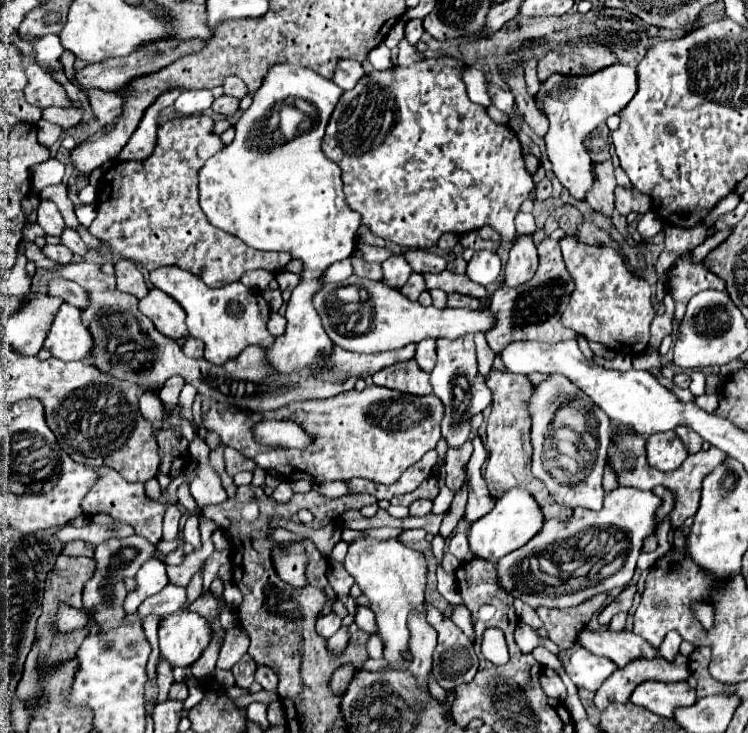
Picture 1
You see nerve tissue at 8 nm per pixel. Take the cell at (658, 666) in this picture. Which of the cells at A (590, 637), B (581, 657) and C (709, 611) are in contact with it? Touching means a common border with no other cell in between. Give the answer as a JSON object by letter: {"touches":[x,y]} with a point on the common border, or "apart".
{"A":{"touches":[638,658]},"B":{"touches":[606,678]},"C":"apart"}

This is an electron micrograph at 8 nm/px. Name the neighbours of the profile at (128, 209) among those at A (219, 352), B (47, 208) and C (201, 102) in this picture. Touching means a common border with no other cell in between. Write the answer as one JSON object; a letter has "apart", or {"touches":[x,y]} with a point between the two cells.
{"A":{"touches":[194,274]},"B":"apart","C":{"touches":[190,115]}}

